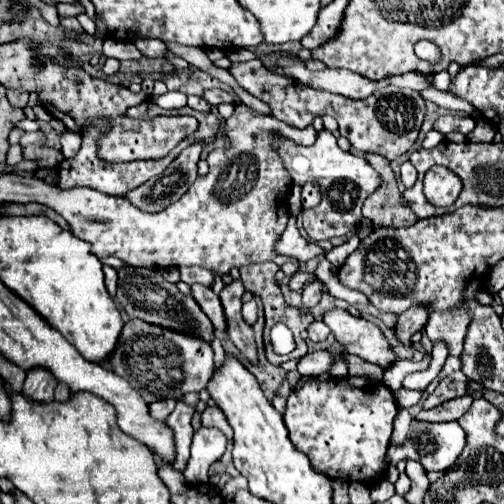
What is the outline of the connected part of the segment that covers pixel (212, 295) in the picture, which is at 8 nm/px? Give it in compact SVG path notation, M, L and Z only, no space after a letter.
M192 284L192 296L200 304L200 308L206 312L206 316L212 320L214 328L220 332L226 332L228 324L224 318L224 308L222 308L220 296L212 288L206 288L202 284Z

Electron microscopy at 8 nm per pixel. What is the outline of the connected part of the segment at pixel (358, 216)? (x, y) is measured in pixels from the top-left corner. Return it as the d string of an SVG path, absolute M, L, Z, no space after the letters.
M326 128L318 132L316 142L312 146L300 146L280 134L272 136L272 146L282 158L284 168L288 170L290 178L296 184L316 182L320 186L320 192L324 194L320 204L312 210L312 216L306 216L304 222L304 230L308 232L310 240L320 242L320 240L330 240L334 236L342 236L354 230L356 224L362 222L362 212L360 212L362 202L380 186L378 174L364 158L340 150L334 134L328 132Z

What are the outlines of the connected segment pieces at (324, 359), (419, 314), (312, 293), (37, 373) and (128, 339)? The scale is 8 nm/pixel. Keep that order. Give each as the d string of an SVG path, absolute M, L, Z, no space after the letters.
M316 350L312 354L306 354L304 358L298 360L298 372L302 376L318 376L330 372L336 356L328 350Z
M410 308L408 312L400 314L396 324L398 340L402 344L412 344L412 336L424 328L426 320L428 320L428 312L424 312L422 308Z
M316 280L310 282L302 292L302 308L312 310L320 302L320 294L322 294L322 284Z
M36 366L26 372L26 382L24 382L24 396L38 400L38 402L48 402L54 398L54 388L56 388L56 378L50 370Z
M128 320L120 332L116 348L108 356L108 366L118 376L126 378L130 386L150 404L152 400L178 400L186 392L204 390L212 378L214 352L210 342L200 336L168 330L144 320Z

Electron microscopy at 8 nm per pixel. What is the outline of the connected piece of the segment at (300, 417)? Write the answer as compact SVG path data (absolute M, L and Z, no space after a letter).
M330 378L328 382L322 384L318 382L304 384L302 390L292 392L288 396L284 424L290 432L290 440L294 442L294 446L312 460L312 466L318 472L330 478L340 478L344 482L350 480L360 482L370 488L376 484L382 472L386 448L390 444L390 434L392 434L392 420L396 412L398 406L394 402L394 396L382 382L364 380L364 378Z

